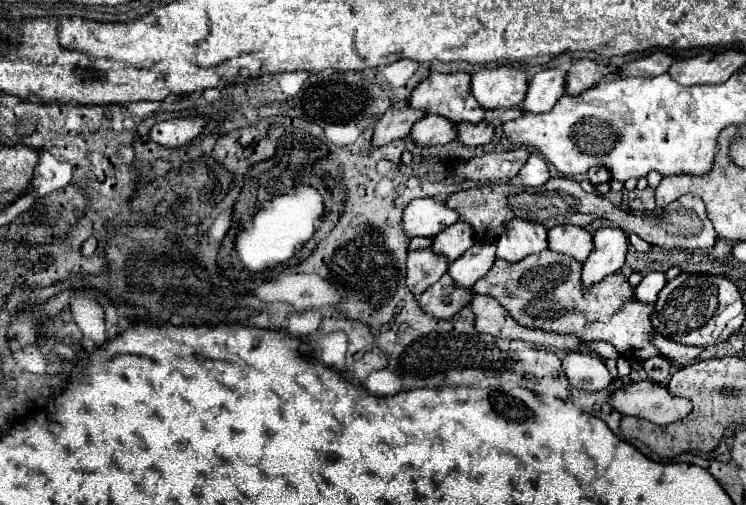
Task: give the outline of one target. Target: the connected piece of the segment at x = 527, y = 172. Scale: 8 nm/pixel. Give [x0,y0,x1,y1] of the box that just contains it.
[519,155,551,187]

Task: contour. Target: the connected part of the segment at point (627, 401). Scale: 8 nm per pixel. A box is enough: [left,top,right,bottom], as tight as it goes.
[611,381,693,425]

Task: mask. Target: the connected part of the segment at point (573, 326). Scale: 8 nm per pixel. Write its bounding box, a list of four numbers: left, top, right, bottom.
[473,249,661,361]

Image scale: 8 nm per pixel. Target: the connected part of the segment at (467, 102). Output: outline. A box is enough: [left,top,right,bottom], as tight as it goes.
[409,71,487,123]

